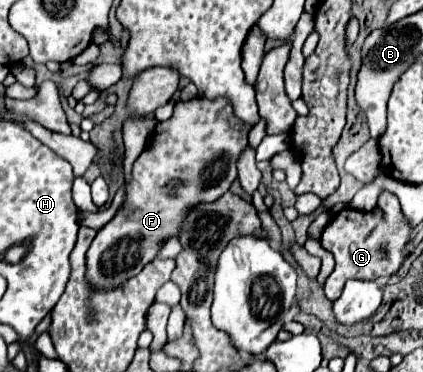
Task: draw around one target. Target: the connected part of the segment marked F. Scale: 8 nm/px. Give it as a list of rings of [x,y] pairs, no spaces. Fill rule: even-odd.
[[[194,97],[190,101],[176,101],[174,115],[158,123],[154,129],[154,135],[148,143],[148,147],[142,151],[142,155],[136,159],[134,169],[132,169],[132,183],[128,187],[128,197],[122,205],[122,209],[116,213],[116,217],[106,223],[96,239],[92,241],[88,255],[86,255],[86,281],[94,289],[114,289],[122,283],[126,283],[130,277],[138,275],[140,269],[150,263],[156,253],[158,253],[158,243],[164,239],[178,235],[178,227],[182,223],[184,213],[194,207],[200,201],[214,201],[218,199],[236,179],[236,161],[244,145],[248,143],[248,131],[250,125],[234,117],[232,105],[226,99],[204,99],[204,97]],[[168,179],[178,179],[180,187],[176,195],[168,195],[162,187],[168,183]]]

